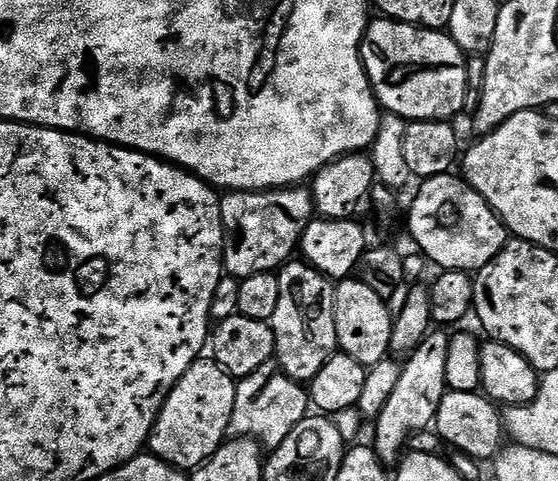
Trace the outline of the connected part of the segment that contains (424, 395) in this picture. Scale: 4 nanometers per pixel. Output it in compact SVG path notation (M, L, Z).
M432 330L427 333L415 351L406 357L401 367L401 378L397 378L397 387L385 408L373 421L375 442L373 449L382 463L394 465L404 455L411 437L428 431L435 423L435 415L441 406L441 398L449 391L445 382L445 361L449 355L451 336L443 330Z

